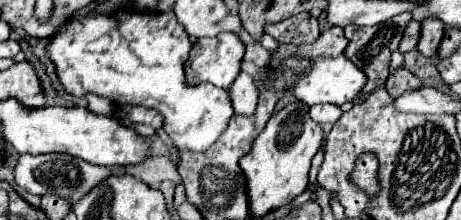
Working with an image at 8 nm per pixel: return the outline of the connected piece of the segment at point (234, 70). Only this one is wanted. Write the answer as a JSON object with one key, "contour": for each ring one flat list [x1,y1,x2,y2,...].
{"contour":[[219,33,219,37,199,39,185,63,189,85,211,83,227,89,239,75,245,45,233,33]]}

